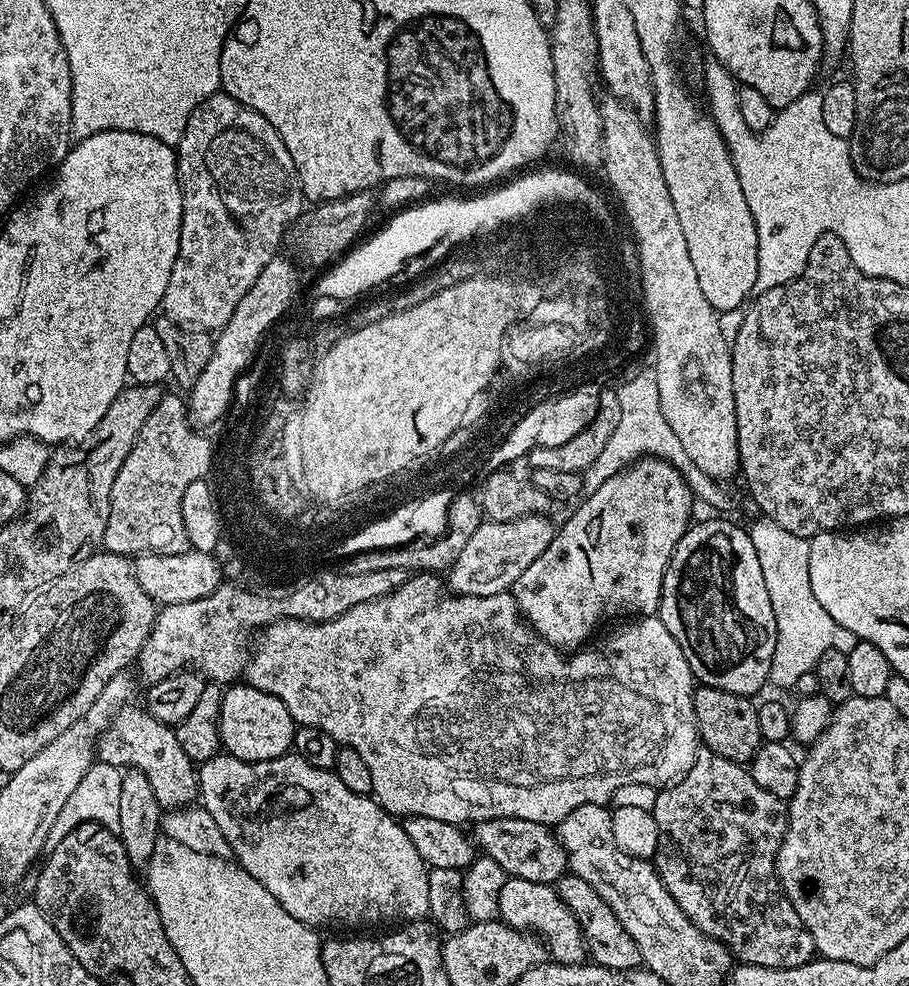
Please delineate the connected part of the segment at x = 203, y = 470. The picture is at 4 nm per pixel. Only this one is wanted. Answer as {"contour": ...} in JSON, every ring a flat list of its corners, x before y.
{"contour":[[161,395,158,406,146,418,130,454,126,454,126,462,118,470,118,478,114,478,114,486,110,490,110,518,108,531,128,532,132,540,141,540,149,552,158,554,182,554,189,551,190,545,186,538,186,526,182,526,182,494,186,494,186,486,195,480,203,480,213,471,214,453,212,444,204,436,197,425,188,418,188,406,183,395]]}

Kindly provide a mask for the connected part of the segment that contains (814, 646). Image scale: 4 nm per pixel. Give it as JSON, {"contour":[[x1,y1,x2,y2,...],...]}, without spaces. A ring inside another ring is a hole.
{"contour":[[759,518,747,529,749,538,754,542,754,550,758,550,758,563,762,565,762,578,766,581,766,594,770,594,770,606,774,606,774,622,776,623,776,645,774,658,770,666,769,681,780,688,794,689,795,683,806,671,815,669,818,658,826,654,826,650,854,650,857,639,846,626,838,626,834,618,822,607,822,602,814,598,814,590,810,590,810,546,808,540,798,534,790,534,790,530,782,530,772,520]]}

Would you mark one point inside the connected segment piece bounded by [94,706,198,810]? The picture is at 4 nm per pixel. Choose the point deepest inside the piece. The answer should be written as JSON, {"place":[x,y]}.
{"place":[133,740]}

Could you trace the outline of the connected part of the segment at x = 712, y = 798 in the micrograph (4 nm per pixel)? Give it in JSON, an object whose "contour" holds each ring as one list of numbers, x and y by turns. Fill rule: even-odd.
{"contour":[[701,747,694,758,694,766,690,766,688,773,676,783,661,787,657,791,651,814,654,822,658,824,658,846,654,857,656,872,662,878,666,890,670,890,670,894,678,902,680,909,687,914,690,922,694,922,694,926,698,926,698,930,702,930,702,934,725,945,741,964,767,968,797,968,817,955,814,938,810,938,810,930,806,930,802,918,798,918,798,910,794,910,790,898,786,898,786,894,780,888,780,880,776,877,776,855,788,829,788,810,785,801,774,798,770,790,762,790,762,786,754,782,751,771,745,765,729,764,726,758,714,754,709,748]]}

